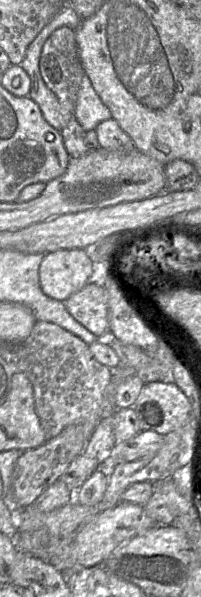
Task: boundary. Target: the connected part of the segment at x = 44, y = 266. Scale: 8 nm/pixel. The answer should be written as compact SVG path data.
M61 249L44 254L38 276L43 293L65 301L96 278L97 265L86 249Z

